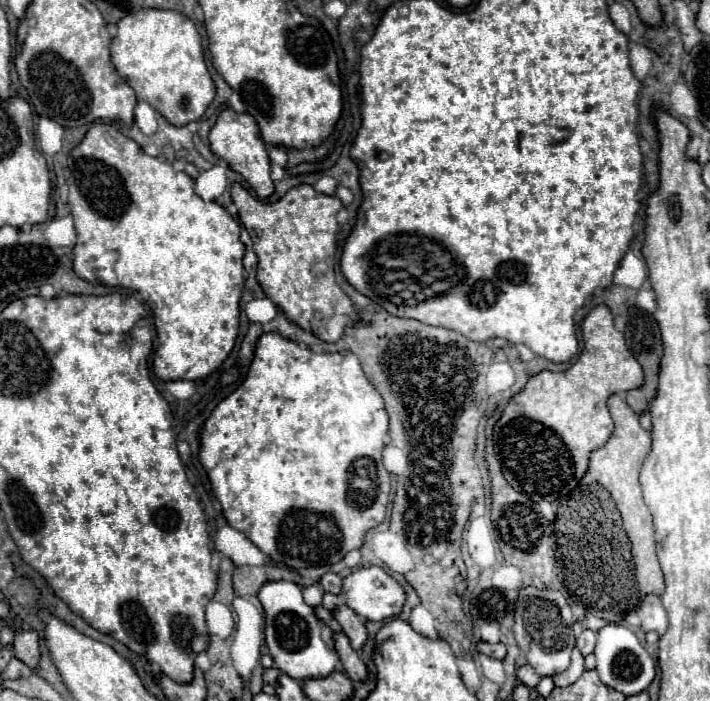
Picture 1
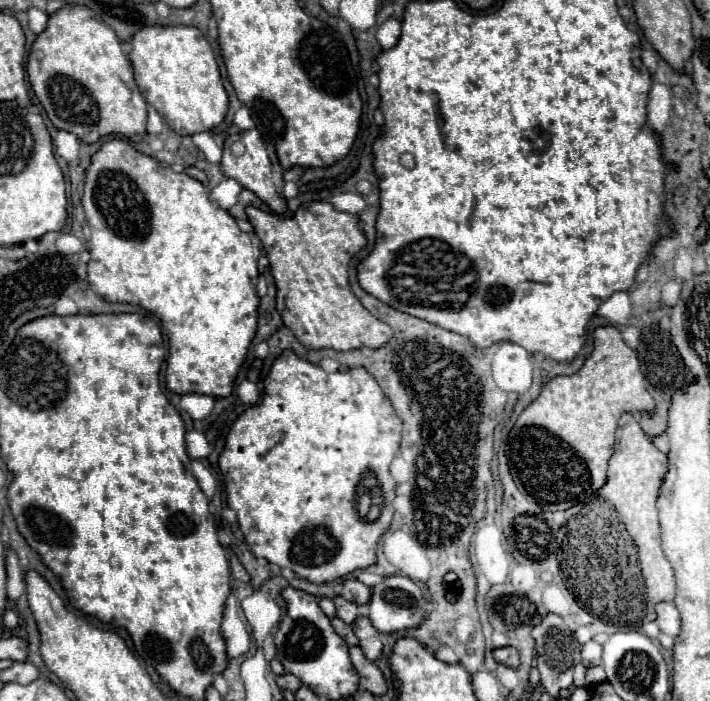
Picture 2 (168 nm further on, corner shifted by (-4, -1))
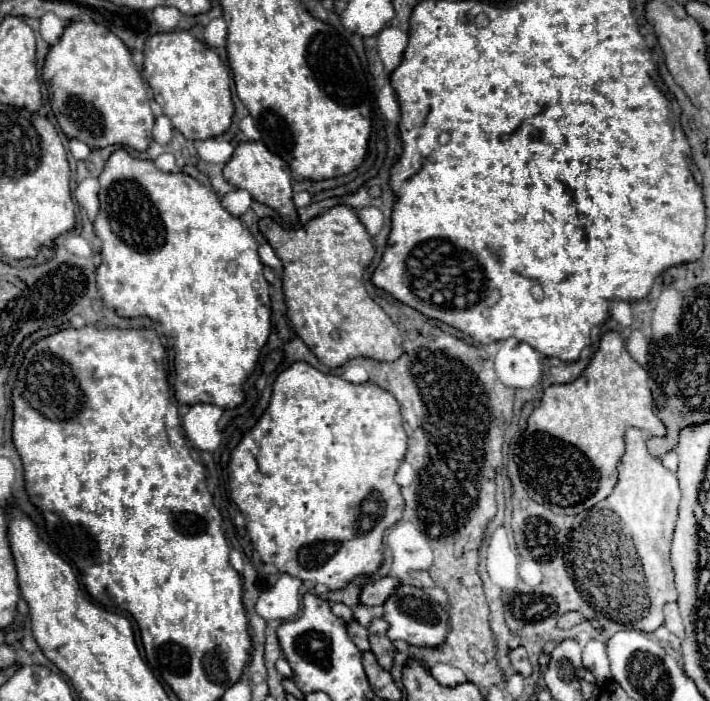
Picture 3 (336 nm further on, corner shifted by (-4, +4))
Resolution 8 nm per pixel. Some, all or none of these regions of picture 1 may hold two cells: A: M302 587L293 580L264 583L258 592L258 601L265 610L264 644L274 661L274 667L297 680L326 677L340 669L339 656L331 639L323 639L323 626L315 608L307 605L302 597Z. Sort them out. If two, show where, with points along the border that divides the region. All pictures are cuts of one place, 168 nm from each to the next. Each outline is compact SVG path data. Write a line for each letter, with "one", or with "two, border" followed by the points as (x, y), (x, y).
A: one

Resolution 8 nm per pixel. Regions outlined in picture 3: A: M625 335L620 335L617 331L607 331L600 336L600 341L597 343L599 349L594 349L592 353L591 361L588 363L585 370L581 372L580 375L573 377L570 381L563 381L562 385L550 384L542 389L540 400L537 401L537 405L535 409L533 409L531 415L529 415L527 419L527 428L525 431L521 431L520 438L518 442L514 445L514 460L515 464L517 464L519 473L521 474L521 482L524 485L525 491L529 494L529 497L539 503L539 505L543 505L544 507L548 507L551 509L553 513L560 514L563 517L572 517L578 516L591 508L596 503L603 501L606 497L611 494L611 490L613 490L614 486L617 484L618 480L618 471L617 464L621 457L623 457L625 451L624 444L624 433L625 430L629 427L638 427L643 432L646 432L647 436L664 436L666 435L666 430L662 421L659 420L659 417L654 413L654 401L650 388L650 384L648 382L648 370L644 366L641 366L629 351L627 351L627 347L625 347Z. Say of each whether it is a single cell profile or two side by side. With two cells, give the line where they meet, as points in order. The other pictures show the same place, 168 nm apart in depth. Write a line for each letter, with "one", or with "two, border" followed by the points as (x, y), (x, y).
A: one

